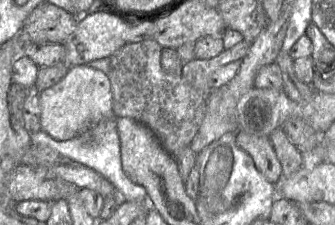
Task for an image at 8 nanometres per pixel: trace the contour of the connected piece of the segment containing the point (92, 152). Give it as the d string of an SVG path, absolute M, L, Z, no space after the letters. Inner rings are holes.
M116 129L111 130L99 141L89 142L83 136L76 136L69 140L59 141L40 130L30 134L34 146L50 148L61 156L74 162L86 163L86 166L97 171L108 179L115 187L116 192L124 201L137 201L146 198L146 190L143 186L132 182L122 169L120 140Z

